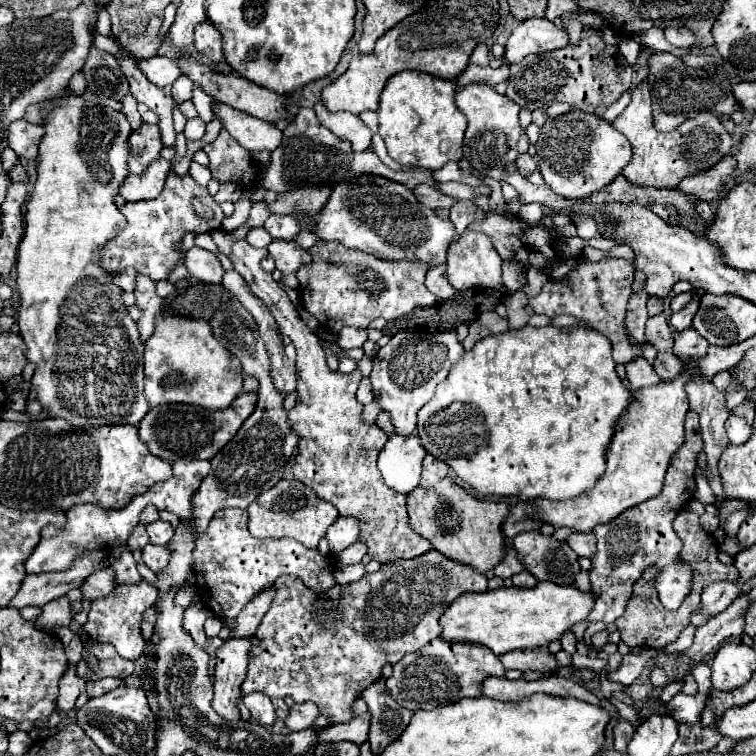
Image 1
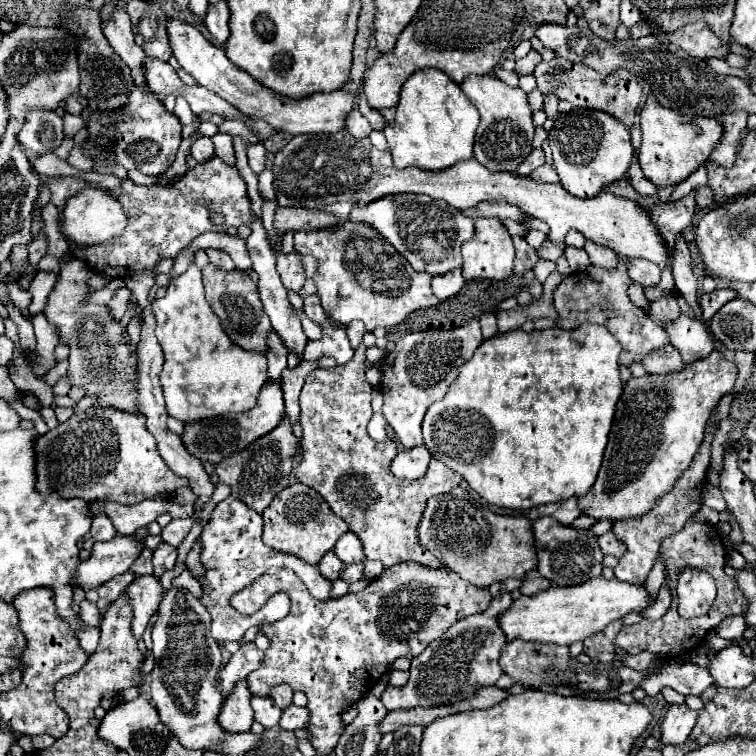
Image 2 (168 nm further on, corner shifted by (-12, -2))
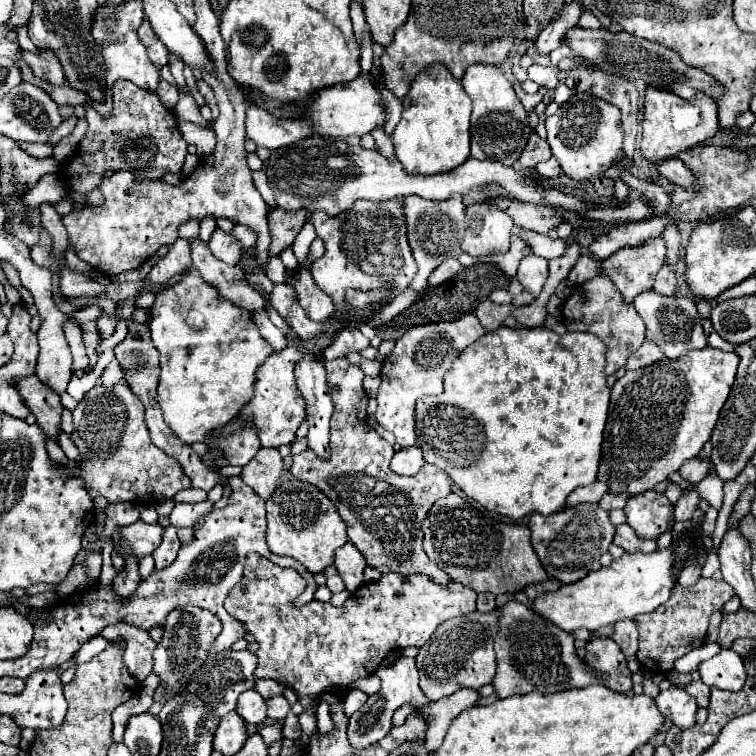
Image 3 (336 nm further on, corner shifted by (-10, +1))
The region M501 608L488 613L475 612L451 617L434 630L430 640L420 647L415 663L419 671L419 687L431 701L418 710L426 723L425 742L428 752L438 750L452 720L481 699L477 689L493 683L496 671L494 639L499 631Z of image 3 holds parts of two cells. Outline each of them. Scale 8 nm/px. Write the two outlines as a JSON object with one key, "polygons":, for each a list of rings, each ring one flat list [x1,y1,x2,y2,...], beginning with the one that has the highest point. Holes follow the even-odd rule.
{"polygons":[[[501,608,488,613,475,612,451,617,434,630,430,640,420,647,415,663,419,671,419,687,430,701,438,701,461,688,480,689,493,683,496,671,494,639,499,631]],[[461,688,456,693,438,701,431,701,425,708,418,710,419,716,426,723,425,742,428,752,440,748,452,720,465,709,477,705,480,699,481,695,477,690]]]}

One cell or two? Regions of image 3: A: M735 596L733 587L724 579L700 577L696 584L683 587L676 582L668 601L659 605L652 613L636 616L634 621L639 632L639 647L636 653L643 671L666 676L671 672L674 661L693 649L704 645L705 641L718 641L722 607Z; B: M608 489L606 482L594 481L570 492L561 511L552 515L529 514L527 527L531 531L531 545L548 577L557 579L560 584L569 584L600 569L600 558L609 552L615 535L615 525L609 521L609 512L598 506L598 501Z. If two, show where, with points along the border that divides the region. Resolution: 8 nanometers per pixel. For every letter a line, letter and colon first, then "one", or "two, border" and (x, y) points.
A: two, border (720, 609), (718, 608), (709, 617), (708, 626), (705, 631), (707, 639)
B: two, border (597, 504), (595, 502), (581, 503), (565, 508)

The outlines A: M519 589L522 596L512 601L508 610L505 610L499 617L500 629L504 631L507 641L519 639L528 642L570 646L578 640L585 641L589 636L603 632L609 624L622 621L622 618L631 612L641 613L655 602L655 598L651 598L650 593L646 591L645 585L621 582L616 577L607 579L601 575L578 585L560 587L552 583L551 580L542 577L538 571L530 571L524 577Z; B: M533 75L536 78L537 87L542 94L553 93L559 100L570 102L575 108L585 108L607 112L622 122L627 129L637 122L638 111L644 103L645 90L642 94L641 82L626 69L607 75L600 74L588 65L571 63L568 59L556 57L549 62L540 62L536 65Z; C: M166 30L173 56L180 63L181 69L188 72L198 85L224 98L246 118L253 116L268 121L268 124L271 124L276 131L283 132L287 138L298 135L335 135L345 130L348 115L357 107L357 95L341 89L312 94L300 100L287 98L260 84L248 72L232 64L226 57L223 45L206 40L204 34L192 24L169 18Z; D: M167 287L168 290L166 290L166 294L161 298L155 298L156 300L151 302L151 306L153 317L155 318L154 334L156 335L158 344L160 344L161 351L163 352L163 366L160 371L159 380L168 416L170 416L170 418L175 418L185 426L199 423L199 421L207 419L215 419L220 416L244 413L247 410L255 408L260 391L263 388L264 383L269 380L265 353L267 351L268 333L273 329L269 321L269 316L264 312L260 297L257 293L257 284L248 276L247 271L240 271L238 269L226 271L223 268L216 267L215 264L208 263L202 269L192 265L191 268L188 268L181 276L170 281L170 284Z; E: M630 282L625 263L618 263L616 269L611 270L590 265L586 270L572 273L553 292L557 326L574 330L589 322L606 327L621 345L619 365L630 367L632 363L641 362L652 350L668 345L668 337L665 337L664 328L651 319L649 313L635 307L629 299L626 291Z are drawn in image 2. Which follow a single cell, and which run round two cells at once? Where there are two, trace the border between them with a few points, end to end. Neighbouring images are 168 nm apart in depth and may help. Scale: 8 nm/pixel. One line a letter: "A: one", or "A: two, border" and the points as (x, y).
A: two, border (554, 584), (531, 595), (522, 595)
B: one
C: one
D: two, border (201, 269), (205, 300), (220, 320), (224, 331), (240, 346), (264, 353)
E: one

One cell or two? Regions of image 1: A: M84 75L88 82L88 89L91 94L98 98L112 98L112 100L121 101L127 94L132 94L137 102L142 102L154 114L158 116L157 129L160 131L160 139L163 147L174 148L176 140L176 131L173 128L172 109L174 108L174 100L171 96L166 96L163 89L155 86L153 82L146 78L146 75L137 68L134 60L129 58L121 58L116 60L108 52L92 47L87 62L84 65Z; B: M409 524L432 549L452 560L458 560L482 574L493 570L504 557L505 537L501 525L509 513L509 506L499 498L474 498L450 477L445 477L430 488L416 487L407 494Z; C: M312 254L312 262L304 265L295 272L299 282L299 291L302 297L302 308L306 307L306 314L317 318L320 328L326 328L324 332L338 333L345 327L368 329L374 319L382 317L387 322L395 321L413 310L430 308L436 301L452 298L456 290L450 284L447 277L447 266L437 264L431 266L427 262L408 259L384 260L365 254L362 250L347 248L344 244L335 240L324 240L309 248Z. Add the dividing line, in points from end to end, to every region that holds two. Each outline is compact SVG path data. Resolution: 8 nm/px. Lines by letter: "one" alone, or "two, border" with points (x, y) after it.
A: two, border (119, 60), (118, 63), (121, 72), (127, 80), (129, 92)
B: one
C: two, border (430, 267), (425, 274), (424, 283), (437, 300)

